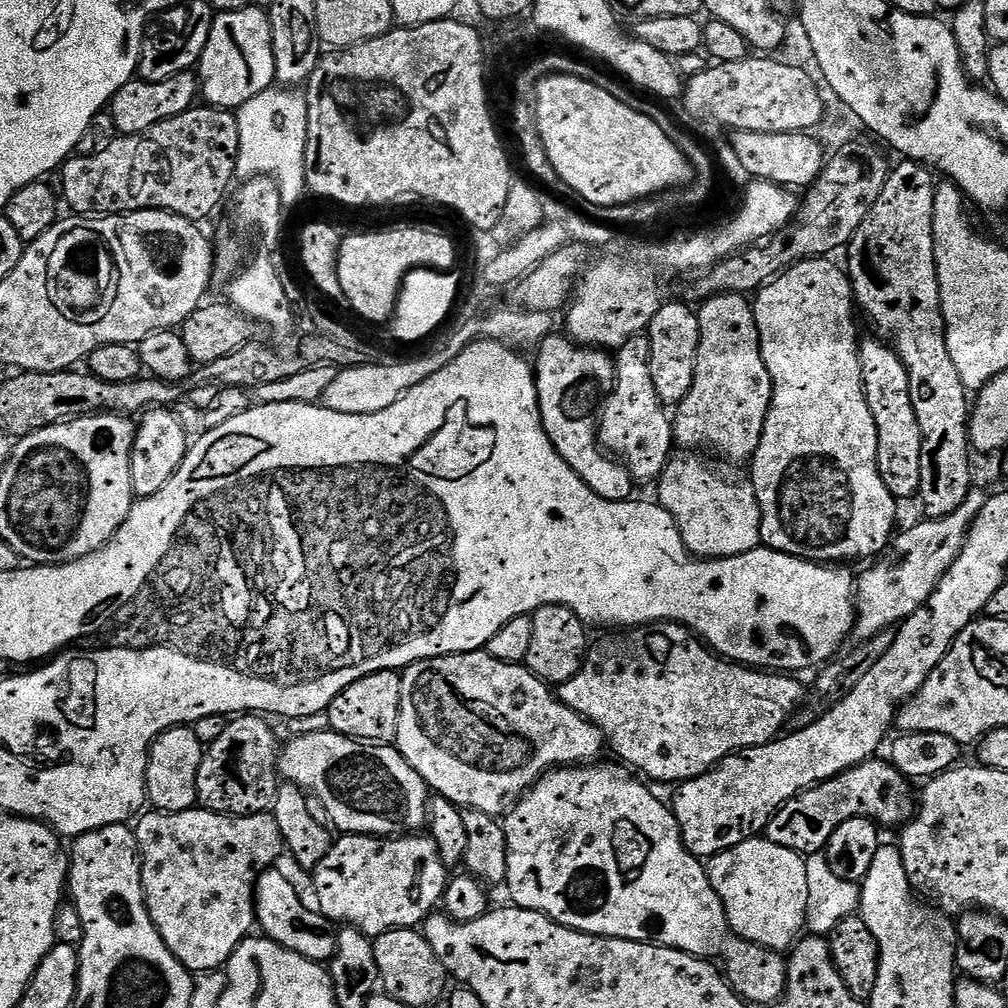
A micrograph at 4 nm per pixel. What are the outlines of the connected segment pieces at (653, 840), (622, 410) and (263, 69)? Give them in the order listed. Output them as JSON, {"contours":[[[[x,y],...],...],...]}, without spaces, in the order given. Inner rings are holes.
{"contours":[[[[600,763],[548,769],[503,817],[508,867],[506,888],[512,895],[511,903],[531,912],[542,912],[562,926],[591,936],[637,940],[676,948],[692,956],[715,958],[741,1000],[749,1005],[775,1005],[784,993],[788,977],[785,957],[772,948],[743,940],[733,932],[722,898],[718,898],[708,877],[708,869],[701,857],[684,844],[678,818],[671,807],[665,801],[663,804],[647,788],[649,785],[627,767]]],[[[647,335],[632,336],[615,349],[616,384],[598,413],[598,440],[619,463],[628,467],[633,481],[659,481],[674,455],[673,417],[660,403],[654,378],[650,378],[650,342]]],[[[253,6],[213,15],[210,38],[200,55],[198,79],[203,99],[213,108],[229,110],[241,108],[277,83],[272,23],[265,9]]]]}

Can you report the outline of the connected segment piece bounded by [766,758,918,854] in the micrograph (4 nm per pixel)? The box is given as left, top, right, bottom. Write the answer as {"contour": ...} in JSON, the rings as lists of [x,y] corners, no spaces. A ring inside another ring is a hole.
{"contour":[[[880,759],[862,762],[787,800],[770,818],[766,829],[767,840],[778,842],[778,846],[786,846],[786,850],[811,854],[824,852],[828,847],[830,834],[834,834],[834,830],[838,830],[842,822],[850,822],[850,818],[866,816],[885,829],[899,829],[907,824],[918,807],[913,785],[887,759]]]}

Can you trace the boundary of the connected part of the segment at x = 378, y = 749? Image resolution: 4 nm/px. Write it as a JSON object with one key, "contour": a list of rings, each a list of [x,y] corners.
{"contour":[[[331,730],[323,731],[304,732],[294,737],[285,748],[283,745],[278,756],[278,772],[285,781],[292,781],[303,790],[311,790],[319,798],[322,806],[326,806],[326,814],[330,814],[331,827],[337,833],[391,838],[397,834],[419,833],[427,825],[428,783],[414,766],[410,766],[410,762],[406,762],[406,758],[402,758],[396,747],[351,740]]]}

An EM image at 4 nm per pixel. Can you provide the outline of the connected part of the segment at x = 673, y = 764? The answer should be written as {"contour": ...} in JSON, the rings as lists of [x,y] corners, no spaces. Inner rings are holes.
{"contour":[[[671,622],[645,624],[631,630],[621,631],[619,634],[604,635],[608,636],[602,637],[597,644],[595,641],[589,647],[588,655],[584,657],[584,665],[580,667],[578,674],[574,674],[574,678],[570,678],[566,683],[559,685],[558,695],[563,704],[570,706],[570,710],[574,710],[579,716],[586,717],[591,724],[598,726],[598,730],[604,735],[607,747],[609,749],[613,748],[621,756],[619,759],[629,769],[635,770],[637,773],[645,772],[645,774],[640,774],[647,777],[649,781],[661,780],[664,784],[679,786],[685,780],[693,780],[708,769],[715,768],[721,760],[731,756],[733,752],[739,752],[742,748],[753,748],[754,746],[770,743],[771,740],[777,739],[785,731],[786,725],[791,721],[793,712],[800,707],[806,696],[806,688],[803,688],[796,681],[799,679],[795,675],[777,674],[772,670],[757,670],[751,666],[729,662],[705,647],[695,635],[690,634],[689,629],[683,624],[673,624]]]}

